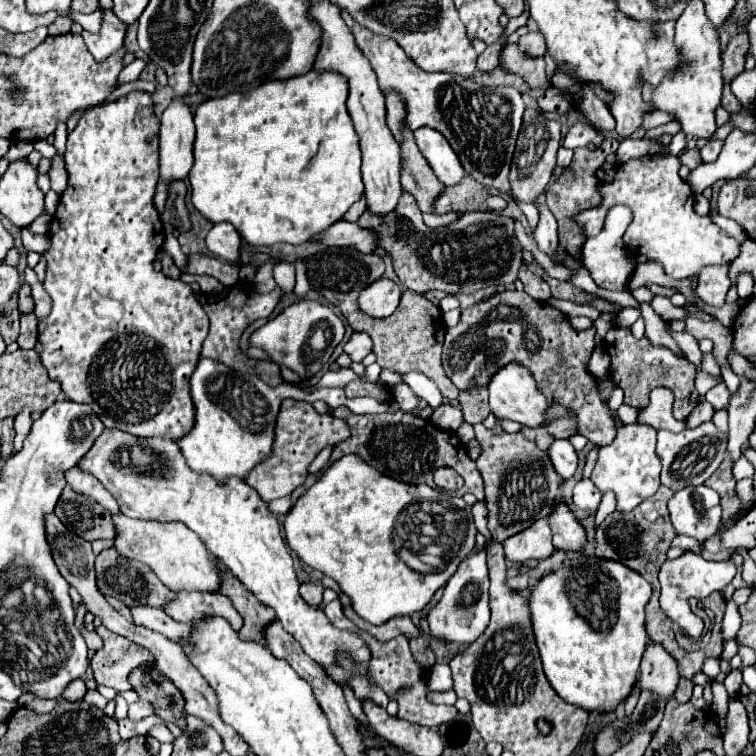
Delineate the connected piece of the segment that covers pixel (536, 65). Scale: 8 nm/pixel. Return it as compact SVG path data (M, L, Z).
M505 45L505 49L501 51L501 57L499 57L499 67L505 73L513 73L513 75L521 77L535 91L539 91L539 89L545 91L545 89L553 87L547 79L543 57L529 57L523 51L519 51L517 45Z

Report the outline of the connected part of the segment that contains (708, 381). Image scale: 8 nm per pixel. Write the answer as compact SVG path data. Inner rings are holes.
M697 371L697 381L695 381L695 385L697 385L697 393L699 393L701 399L705 397L705 393L707 393L711 387L715 387L715 383L717 383L717 379L713 379L711 375L707 375L707 373L703 373L703 371Z

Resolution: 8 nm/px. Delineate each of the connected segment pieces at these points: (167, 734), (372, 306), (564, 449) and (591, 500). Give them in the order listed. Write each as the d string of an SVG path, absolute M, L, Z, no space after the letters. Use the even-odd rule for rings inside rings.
M157 725L157 727L153 727L151 731L149 731L149 735L153 735L155 739L159 739L161 743L173 743L173 735L171 735L171 731L165 727L165 725Z
M381 277L365 287L359 295L359 307L371 317L389 317L401 299L401 289L395 281Z
M553 439L549 447L549 459L561 479L569 479L577 469L577 453L567 439Z
M581 479L575 489L573 489L573 505L581 511L587 511L589 515L595 515L599 509L603 495L601 491L593 485L591 479Z

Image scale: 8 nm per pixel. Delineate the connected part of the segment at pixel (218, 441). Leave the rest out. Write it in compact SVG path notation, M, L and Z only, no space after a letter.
M201 359L195 373L191 375L191 397L195 403L195 427L191 433L181 437L179 449L187 459L187 465L197 473L207 473L215 477L221 485L227 483L229 477L245 479L247 473L263 463L263 459L271 457L273 439L275 439L275 419L279 413L279 405L287 397L305 399L305 401L322 400L328 405L328 413L345 405L352 413L379 414L395 413L399 409L394 400L380 402L373 397L347 399L343 388L320 387L312 393L303 393L289 383L281 383L277 387L265 385L259 377L231 369L213 359Z

